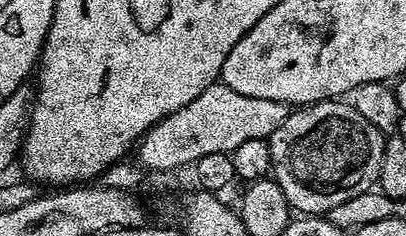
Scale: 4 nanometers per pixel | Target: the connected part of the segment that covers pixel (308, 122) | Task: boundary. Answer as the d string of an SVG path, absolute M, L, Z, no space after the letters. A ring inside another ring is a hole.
M344 99L336 100L320 100L318 104L307 104L297 106L290 111L289 116L283 122L283 126L279 126L279 130L275 130L268 138L269 149L271 150L271 173L272 179L276 180L278 186L283 190L283 194L287 198L290 209L297 214L329 214L332 208L337 208L340 204L345 204L348 200L353 200L356 196L361 196L369 187L376 185L381 178L381 163L383 162L383 146L385 145L386 133L380 132L375 126L371 126L371 122L367 122L367 118L363 118L363 114L359 114L359 110L355 110L353 105Z

